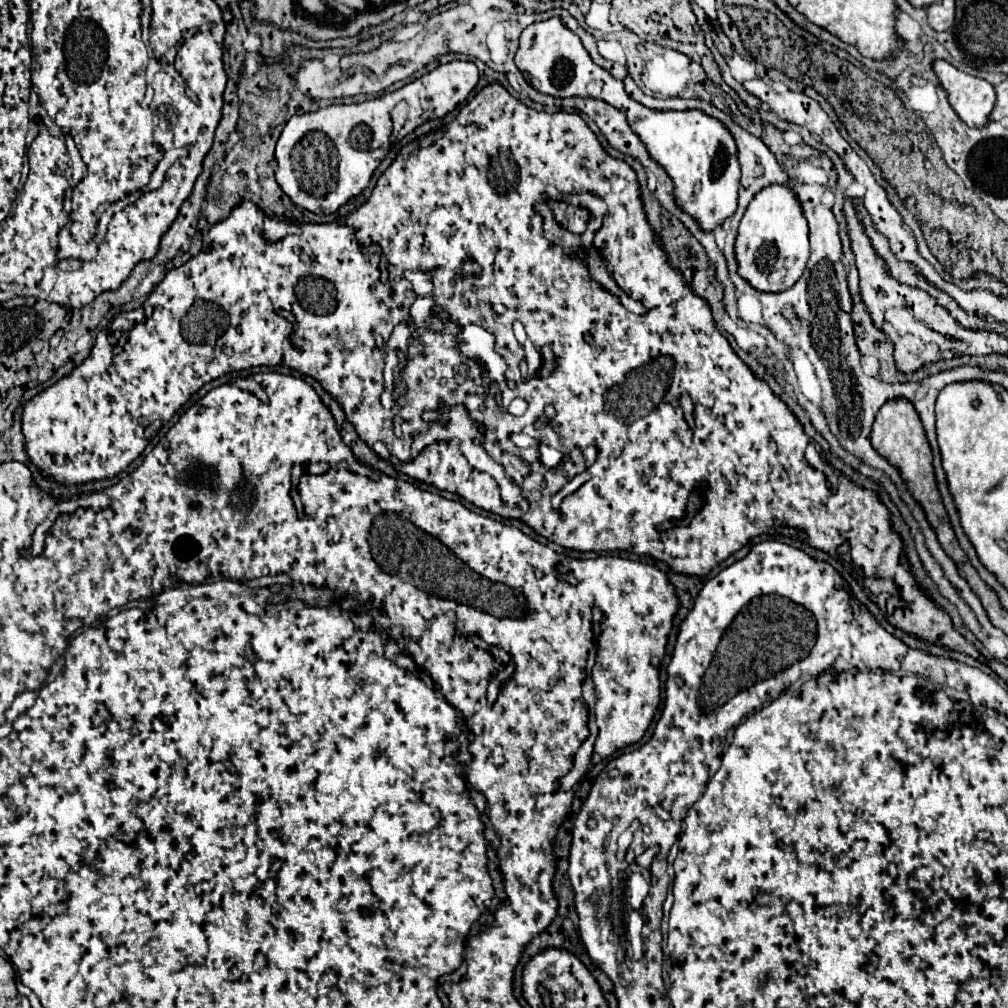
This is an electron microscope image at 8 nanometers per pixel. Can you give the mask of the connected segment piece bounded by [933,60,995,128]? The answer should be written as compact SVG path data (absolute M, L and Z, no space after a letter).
M935 60L935 74L947 90L949 104L955 108L959 118L973 128L985 128L995 106L993 86L977 76L965 74L945 60Z

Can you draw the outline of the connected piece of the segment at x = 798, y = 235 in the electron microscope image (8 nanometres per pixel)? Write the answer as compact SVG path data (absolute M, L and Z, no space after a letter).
M769 184L759 190L739 224L735 242L739 274L757 290L781 292L799 280L807 266L809 252L809 226L795 192L787 184Z

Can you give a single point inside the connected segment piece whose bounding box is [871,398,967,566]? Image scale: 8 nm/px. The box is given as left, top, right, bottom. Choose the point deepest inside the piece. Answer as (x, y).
(898, 434)

